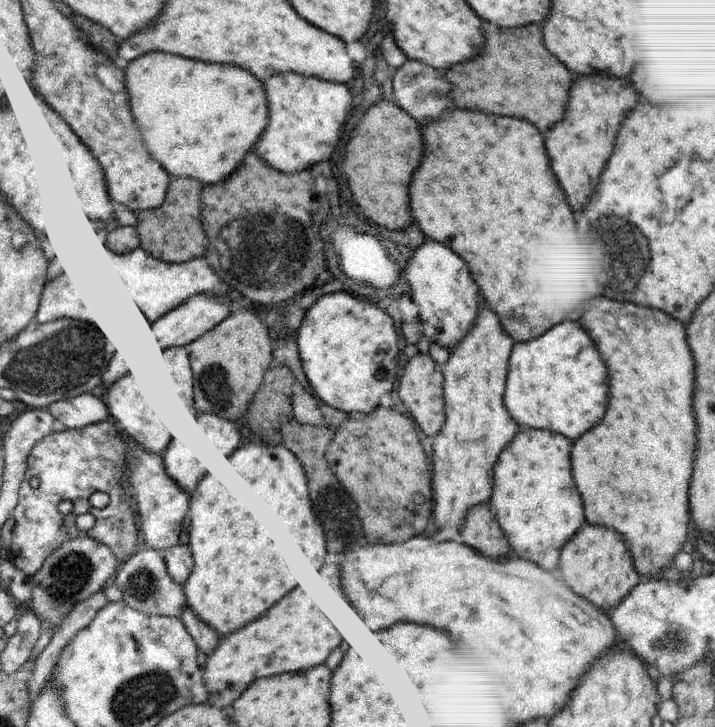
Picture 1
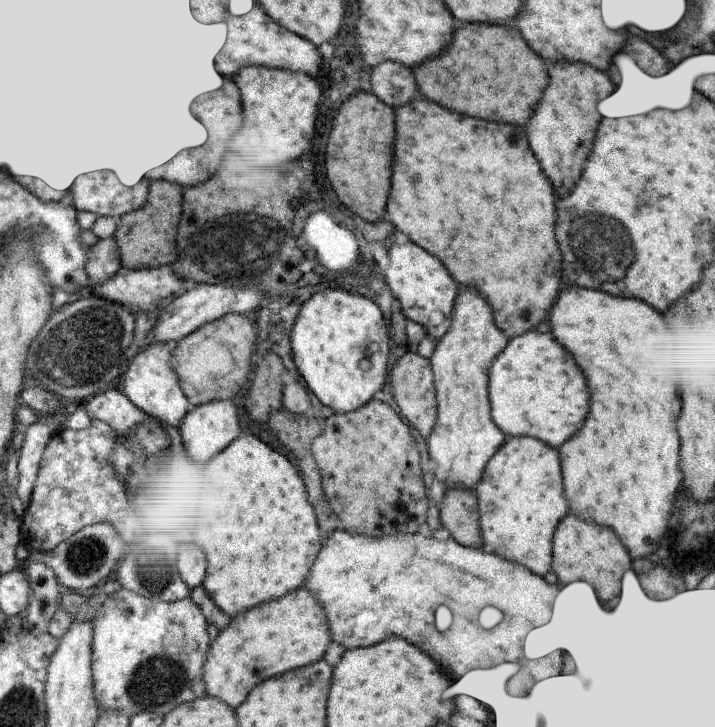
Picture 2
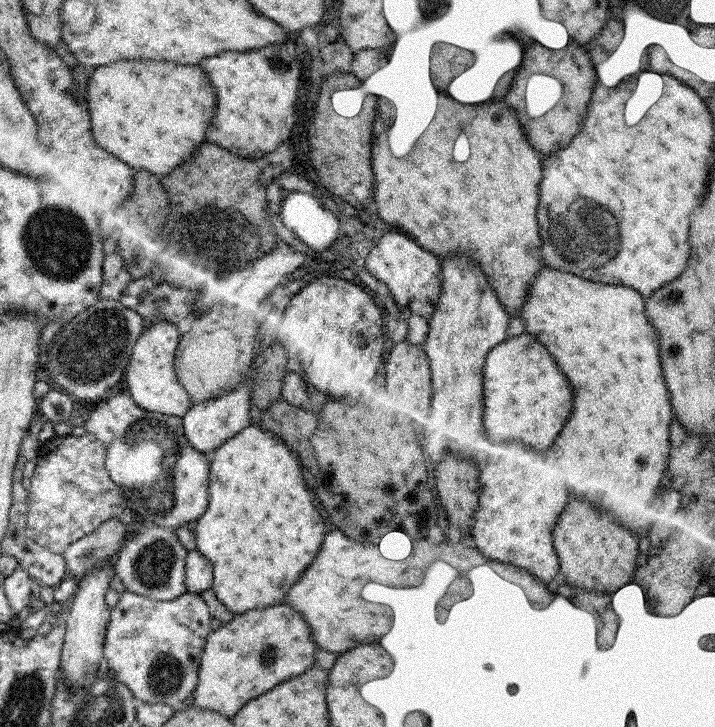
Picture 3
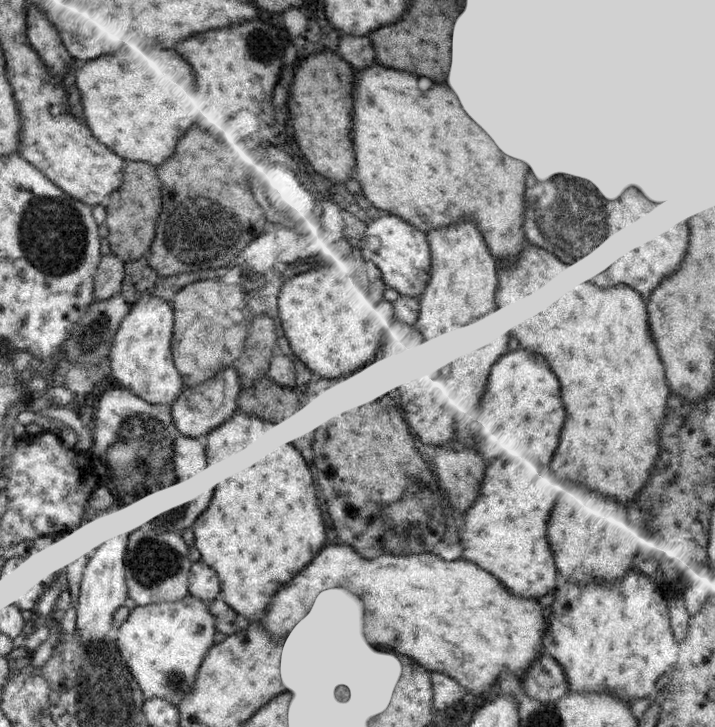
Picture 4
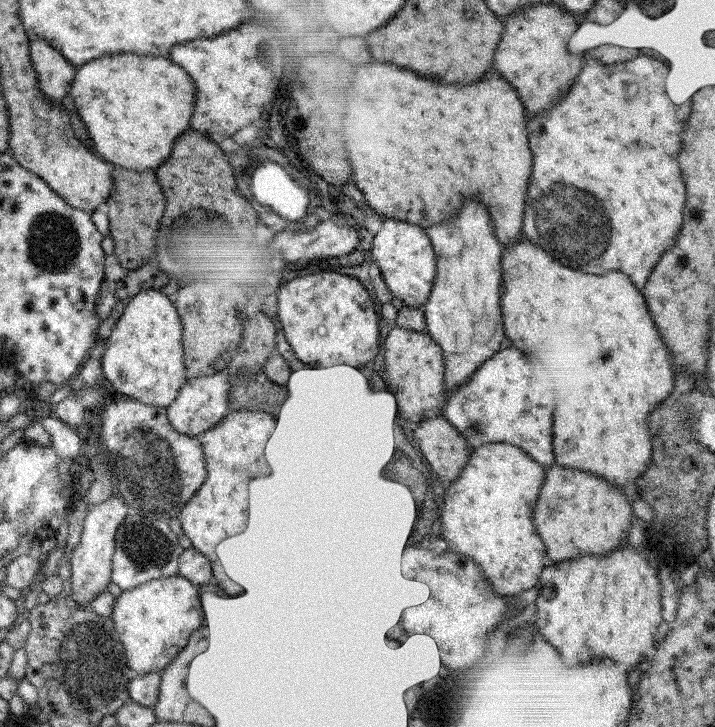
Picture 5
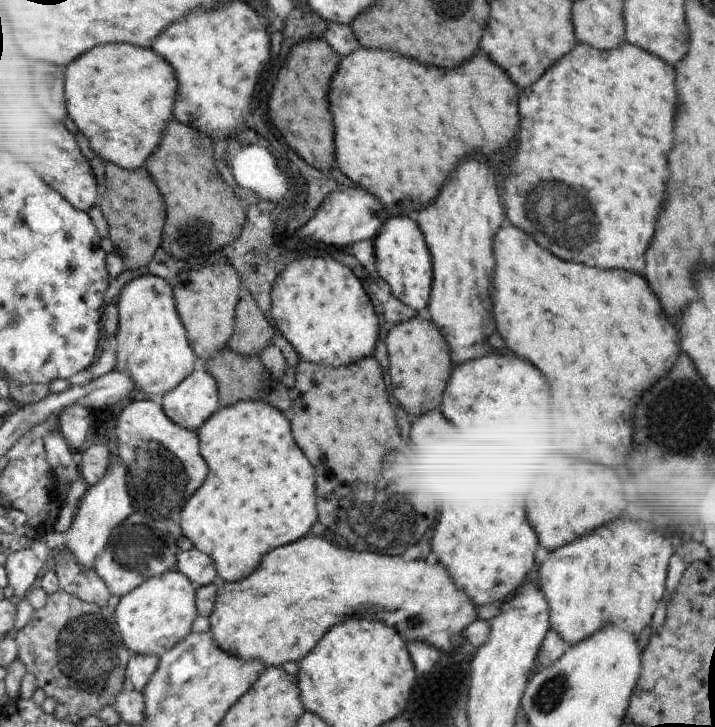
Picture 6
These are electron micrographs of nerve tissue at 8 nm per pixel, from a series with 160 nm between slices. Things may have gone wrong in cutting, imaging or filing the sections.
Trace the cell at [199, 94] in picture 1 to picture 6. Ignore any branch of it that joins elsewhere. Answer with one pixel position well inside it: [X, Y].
[121, 97]

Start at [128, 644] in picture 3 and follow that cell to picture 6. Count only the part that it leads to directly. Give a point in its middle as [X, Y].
[155, 618]

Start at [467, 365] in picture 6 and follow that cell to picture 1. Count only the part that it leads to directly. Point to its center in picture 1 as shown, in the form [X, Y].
[559, 383]

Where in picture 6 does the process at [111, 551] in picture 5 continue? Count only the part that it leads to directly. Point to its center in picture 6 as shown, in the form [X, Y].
[106, 505]

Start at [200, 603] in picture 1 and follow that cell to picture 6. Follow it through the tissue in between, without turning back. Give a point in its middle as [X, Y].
[262, 495]

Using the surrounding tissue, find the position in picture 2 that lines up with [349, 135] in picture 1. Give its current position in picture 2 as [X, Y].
[337, 142]

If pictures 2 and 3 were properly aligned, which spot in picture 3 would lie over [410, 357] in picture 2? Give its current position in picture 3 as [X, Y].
[405, 354]

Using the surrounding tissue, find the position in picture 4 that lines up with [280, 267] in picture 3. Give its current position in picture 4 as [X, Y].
[281, 260]

